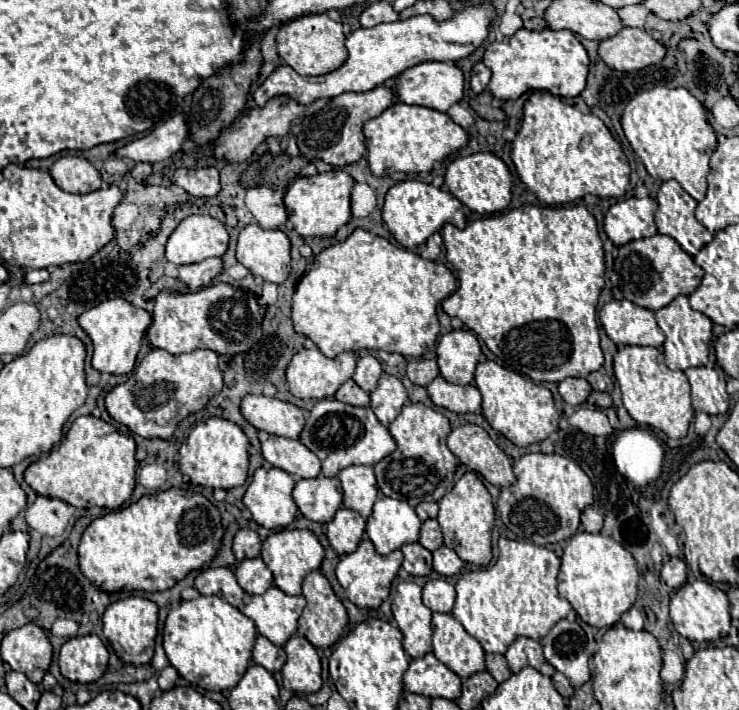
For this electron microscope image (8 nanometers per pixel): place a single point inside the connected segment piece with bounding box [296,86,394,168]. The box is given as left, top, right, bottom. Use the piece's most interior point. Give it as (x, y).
(333, 133)

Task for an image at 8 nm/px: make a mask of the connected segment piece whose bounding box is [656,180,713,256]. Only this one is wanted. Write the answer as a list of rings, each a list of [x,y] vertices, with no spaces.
[[[668,180],[660,186],[656,202],[658,232],[672,236],[690,256],[696,256],[713,240],[713,235],[694,217],[697,201],[684,192],[676,180]]]

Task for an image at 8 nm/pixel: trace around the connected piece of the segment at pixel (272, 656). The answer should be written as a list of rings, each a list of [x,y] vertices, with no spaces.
[[[258,636],[254,644],[254,662],[264,666],[268,672],[280,672],[286,662],[286,652],[280,646],[274,646],[268,638]]]

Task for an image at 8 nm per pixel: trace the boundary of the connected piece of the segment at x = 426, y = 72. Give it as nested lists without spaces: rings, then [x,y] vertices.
[[[422,62],[418,66],[404,70],[390,86],[396,98],[404,104],[416,104],[416,106],[438,110],[438,112],[446,112],[452,104],[456,104],[462,98],[464,76],[454,62]]]

